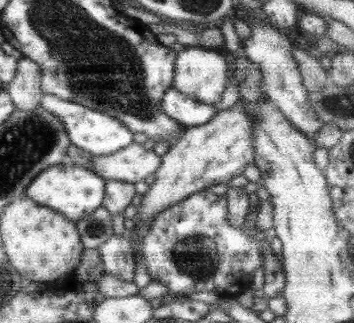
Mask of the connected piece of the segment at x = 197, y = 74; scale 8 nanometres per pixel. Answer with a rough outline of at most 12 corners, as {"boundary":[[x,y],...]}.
{"boundary":[[184,48],[172,87],[215,105],[225,92],[223,51]]}

